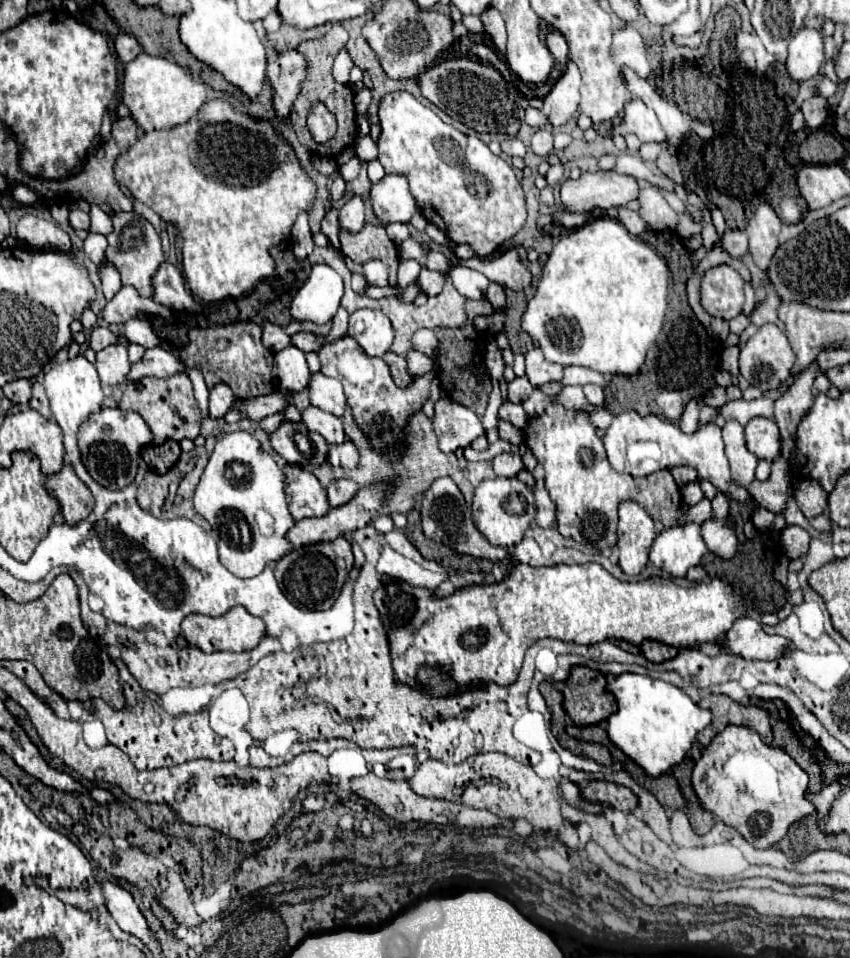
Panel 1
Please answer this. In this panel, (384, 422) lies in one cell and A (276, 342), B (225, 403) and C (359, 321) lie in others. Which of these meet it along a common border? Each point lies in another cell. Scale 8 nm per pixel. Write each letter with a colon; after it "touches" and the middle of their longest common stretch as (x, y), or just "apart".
A: apart
B: apart
C: touches (362, 347)

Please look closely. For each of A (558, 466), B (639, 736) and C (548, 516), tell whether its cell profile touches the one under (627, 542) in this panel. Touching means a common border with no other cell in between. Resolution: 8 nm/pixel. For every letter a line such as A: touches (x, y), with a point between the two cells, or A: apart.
A: touches (617, 515)
B: apart
C: apart

